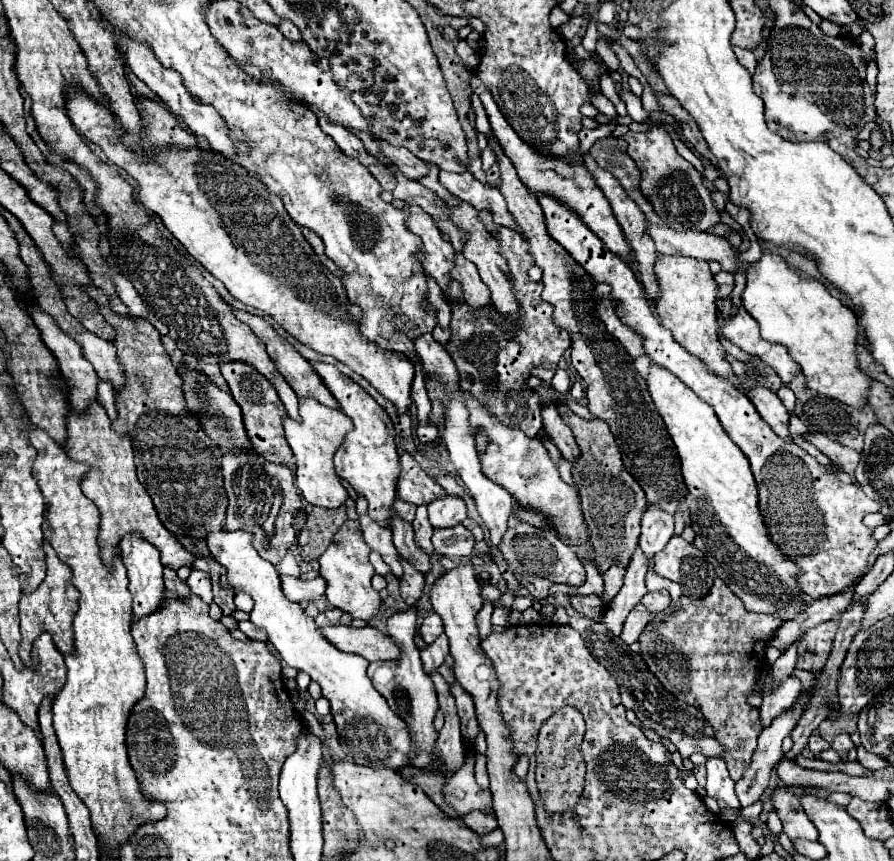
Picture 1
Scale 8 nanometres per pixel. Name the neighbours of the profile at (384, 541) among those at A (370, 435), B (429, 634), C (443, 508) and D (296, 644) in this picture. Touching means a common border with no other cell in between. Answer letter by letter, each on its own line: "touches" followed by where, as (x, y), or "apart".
A: touches (369, 514)
B: apart
C: apart
D: apart

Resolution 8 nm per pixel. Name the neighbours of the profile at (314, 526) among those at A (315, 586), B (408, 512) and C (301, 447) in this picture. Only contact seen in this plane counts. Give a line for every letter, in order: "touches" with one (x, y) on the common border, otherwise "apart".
A: apart
B: apart
C: touches (328, 509)

